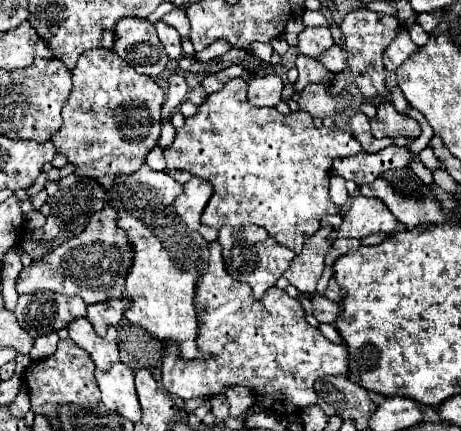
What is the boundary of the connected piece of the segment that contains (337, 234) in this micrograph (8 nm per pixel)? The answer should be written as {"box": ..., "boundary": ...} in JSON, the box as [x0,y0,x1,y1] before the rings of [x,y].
{"box":[332,196,396,240],"boundary":[[[356,196],[344,210],[344,222],[338,230],[332,232],[332,240],[336,238],[366,238],[374,232],[392,234],[396,228],[396,218],[378,198]]]}

